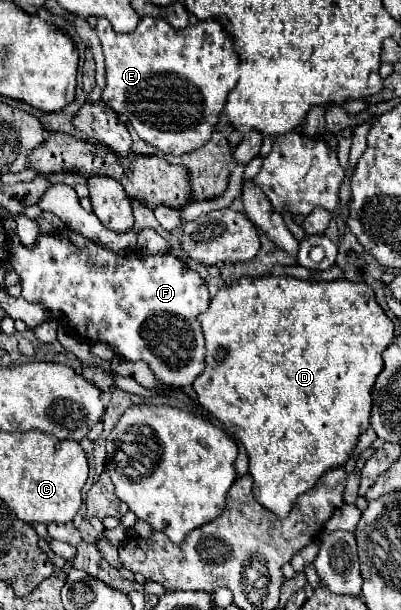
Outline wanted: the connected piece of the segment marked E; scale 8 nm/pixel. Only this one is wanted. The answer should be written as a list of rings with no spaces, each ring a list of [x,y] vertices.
[[[143,16],[131,34],[117,34],[107,20],[99,20],[95,30],[103,46],[107,68],[107,86],[101,100],[113,108],[119,118],[139,134],[141,140],[155,146],[163,154],[179,156],[201,148],[211,138],[219,114],[223,112],[227,92],[237,82],[239,58],[235,42],[221,30],[221,24],[215,20],[205,20],[191,24],[185,30],[175,30],[163,18]]]

